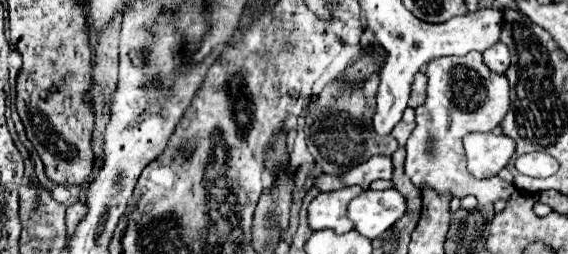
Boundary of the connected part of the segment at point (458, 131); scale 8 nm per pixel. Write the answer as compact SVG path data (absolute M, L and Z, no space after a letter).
M471 51L463 57L439 57L433 59L427 65L427 99L421 107L415 109L417 113L417 127L407 139L407 159L405 159L405 175L411 179L411 183L419 189L433 189L439 195L449 193L451 197L465 197L465 195L475 195L479 205L495 203L497 199L509 199L511 193L515 191L513 183L505 183L501 177L491 177L491 179L477 179L467 171L467 159L463 157L463 135L473 133L473 131L493 131L501 125L503 117L509 111L509 81L505 75L491 71L483 63L483 55L479 51Z

